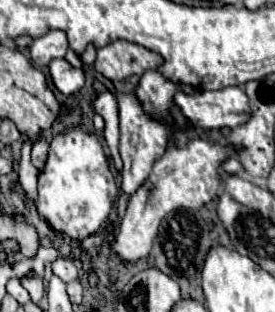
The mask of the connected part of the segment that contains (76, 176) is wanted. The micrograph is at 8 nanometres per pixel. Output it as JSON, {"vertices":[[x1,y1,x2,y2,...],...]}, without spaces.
{"vertices":[[71,126,57,134,51,140,47,162,41,173,38,179,37,212,53,228,62,230,72,239,81,240,97,232,107,222,119,190,97,134,89,132,85,126]]}

